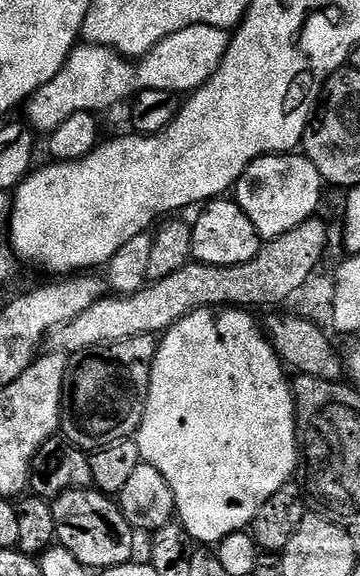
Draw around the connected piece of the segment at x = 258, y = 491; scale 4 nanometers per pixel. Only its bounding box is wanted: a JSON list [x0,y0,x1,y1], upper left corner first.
[136,306,300,544]

